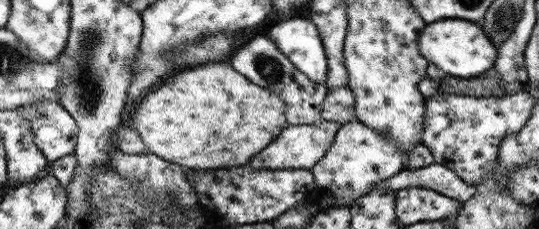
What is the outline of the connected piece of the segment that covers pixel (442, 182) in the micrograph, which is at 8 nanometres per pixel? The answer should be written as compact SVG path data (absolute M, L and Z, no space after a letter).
M435 162L423 168L401 170L382 182L389 190L398 191L419 186L463 203L476 193L474 185L467 184L459 178L453 167Z

